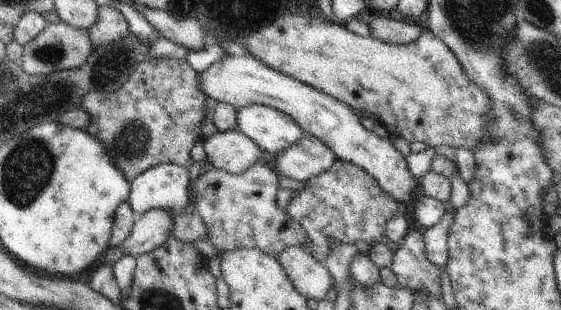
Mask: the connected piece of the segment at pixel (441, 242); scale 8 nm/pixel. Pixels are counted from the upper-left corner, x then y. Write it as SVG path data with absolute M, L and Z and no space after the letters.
M451 205L445 210L443 218L422 234L427 258L443 270L446 270L448 261L448 230L453 224L456 210Z

